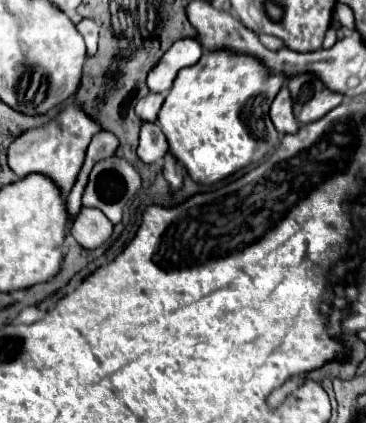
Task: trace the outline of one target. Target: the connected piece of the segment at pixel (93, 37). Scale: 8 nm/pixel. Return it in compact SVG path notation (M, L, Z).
M84 18L82 22L78 22L78 32L82 34L84 42L86 42L86 48L88 48L88 54L92 56L96 52L96 42L98 42L98 26L94 22L90 22L88 18Z

